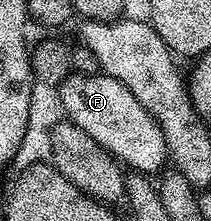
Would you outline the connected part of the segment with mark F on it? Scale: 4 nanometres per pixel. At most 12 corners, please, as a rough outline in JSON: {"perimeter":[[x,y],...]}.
{"perimeter":[[70,73],[64,118],[126,168],[160,172],[161,127],[127,85]]}

